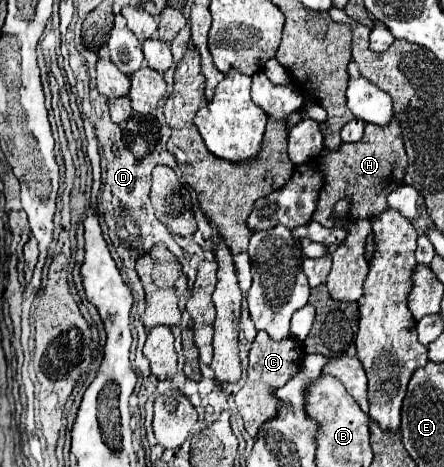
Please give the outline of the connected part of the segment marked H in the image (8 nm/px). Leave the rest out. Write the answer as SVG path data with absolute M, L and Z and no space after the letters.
M393 117L389 125L365 125L365 135L357 143L341 143L339 151L325 151L319 155L319 171L323 173L323 189L319 191L313 221L323 227L335 225L335 203L341 199L351 201L351 217L373 219L389 209L387 197L391 191L405 185L407 153L401 137L399 119Z

